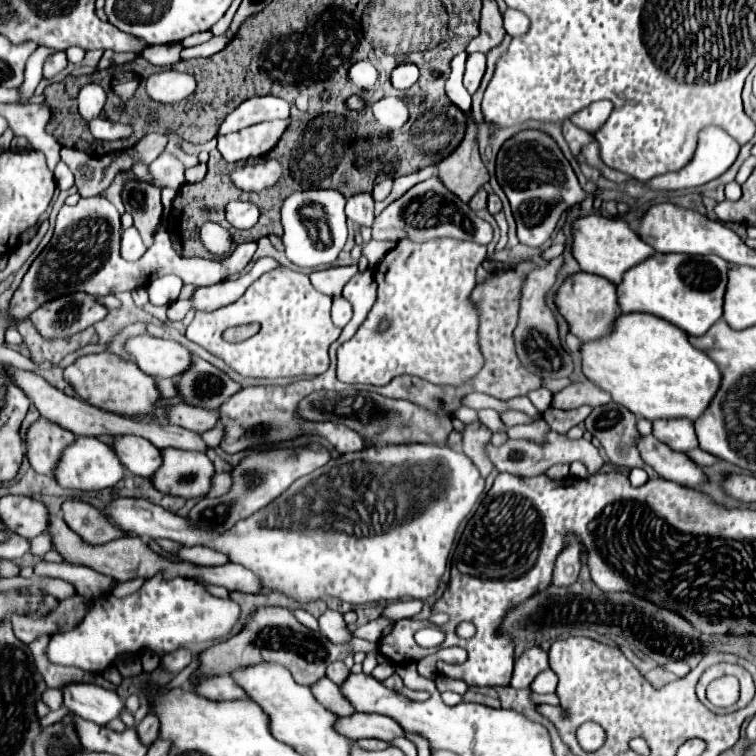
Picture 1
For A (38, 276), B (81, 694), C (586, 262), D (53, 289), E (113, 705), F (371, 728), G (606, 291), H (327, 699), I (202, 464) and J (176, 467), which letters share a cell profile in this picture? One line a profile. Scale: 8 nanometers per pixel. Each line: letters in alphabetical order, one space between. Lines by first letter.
A D
B E
C
F
G
H
I J

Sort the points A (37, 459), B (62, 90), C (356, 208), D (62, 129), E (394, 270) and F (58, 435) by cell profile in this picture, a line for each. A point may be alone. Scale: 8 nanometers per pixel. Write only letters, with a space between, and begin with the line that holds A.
A F
B D
C
E

